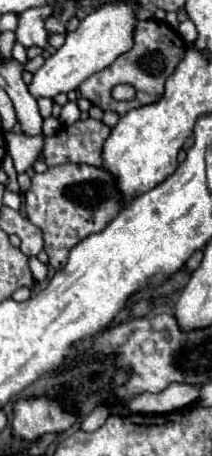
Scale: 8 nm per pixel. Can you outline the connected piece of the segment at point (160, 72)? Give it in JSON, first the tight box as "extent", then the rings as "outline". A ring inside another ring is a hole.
{"extent":[79,20,185,114],"outline":[[[141,20],[137,22],[137,30],[135,30],[135,46],[125,52],[123,56],[119,56],[111,66],[107,66],[105,70],[89,76],[81,86],[79,92],[91,100],[95,106],[103,108],[103,110],[113,110],[117,114],[127,114],[133,108],[141,108],[147,104],[157,102],[163,96],[163,84],[167,80],[167,76],[175,70],[175,66],[179,64],[179,60],[185,54],[185,42],[181,40],[181,36],[177,36],[177,32],[173,28],[169,28],[165,22],[161,20]],[[115,84],[131,84],[137,90],[137,98],[133,102],[117,102],[111,98],[111,88]]]}

